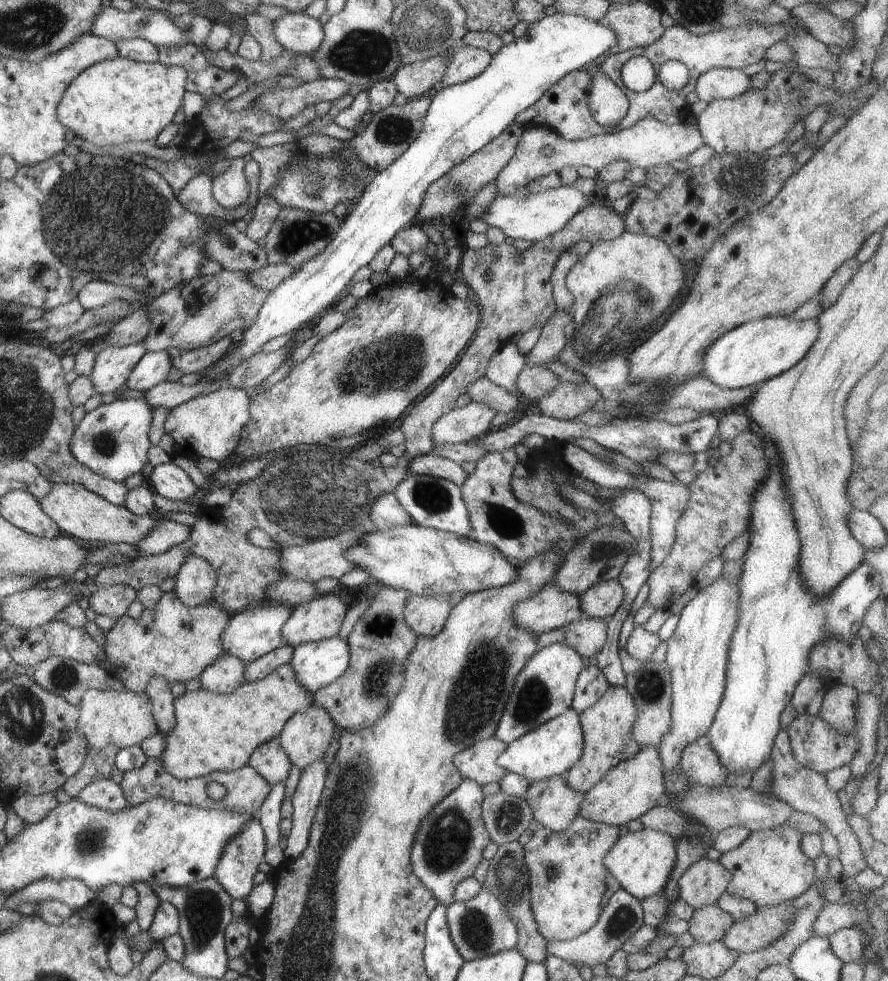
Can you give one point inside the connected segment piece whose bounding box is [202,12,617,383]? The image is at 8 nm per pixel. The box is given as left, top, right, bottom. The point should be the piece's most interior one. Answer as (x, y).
(462, 118)

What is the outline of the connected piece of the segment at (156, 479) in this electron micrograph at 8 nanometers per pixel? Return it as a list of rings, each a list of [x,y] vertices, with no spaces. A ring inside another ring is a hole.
[[[164,463],[153,468],[150,485],[155,493],[162,494],[168,500],[190,500],[198,487],[190,476],[173,463]]]

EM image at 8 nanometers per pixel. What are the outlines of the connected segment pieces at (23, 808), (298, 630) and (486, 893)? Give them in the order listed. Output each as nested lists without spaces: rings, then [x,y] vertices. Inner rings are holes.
[[[54,793],[23,794],[9,804],[16,815],[31,825],[40,822],[54,807],[60,804],[54,795]]]
[[[346,592],[318,594],[308,602],[294,606],[290,618],[282,626],[288,645],[296,645],[336,637],[352,601]]]
[[[482,887],[480,892],[469,901],[454,901],[447,906],[446,920],[451,939],[458,952],[466,961],[476,960],[496,954],[503,950],[516,948],[518,931],[506,912],[505,905],[491,893],[491,889]]]

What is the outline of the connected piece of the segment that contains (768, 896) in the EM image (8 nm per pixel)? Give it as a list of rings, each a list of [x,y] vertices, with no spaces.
[[[786,826],[776,827],[765,831],[751,831],[740,846],[725,852],[720,856],[720,862],[731,872],[732,880],[728,884],[727,892],[734,896],[749,900],[757,907],[774,906],[784,901],[794,900],[803,895],[815,882],[815,863],[802,850],[803,834]]]

